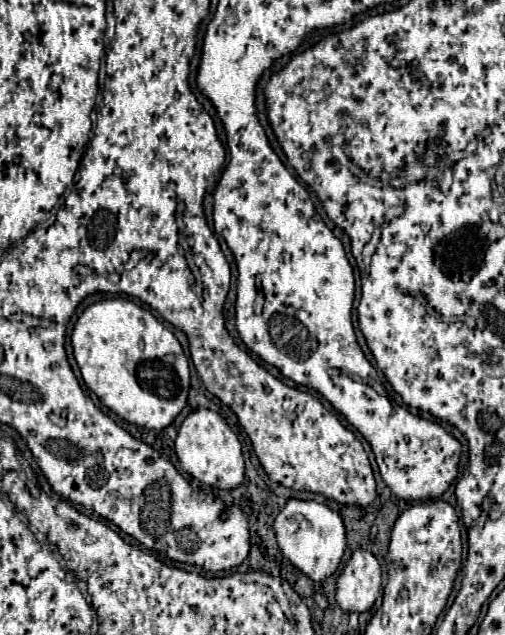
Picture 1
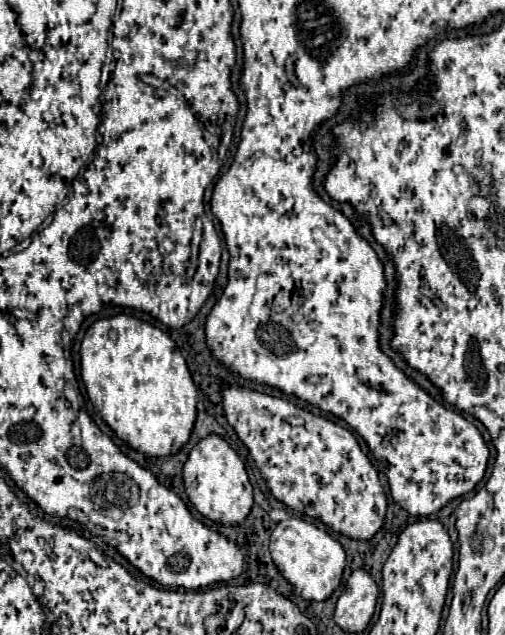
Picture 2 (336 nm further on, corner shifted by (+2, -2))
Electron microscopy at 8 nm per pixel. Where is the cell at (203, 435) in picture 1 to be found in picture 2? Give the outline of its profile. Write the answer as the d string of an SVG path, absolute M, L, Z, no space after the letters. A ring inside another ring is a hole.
M215 433L203 437L191 449L183 465L183 483L185 483L185 493L189 501L195 505L195 509L203 517L211 521L217 521L223 525L237 525L245 521L245 517L253 507L253 487L249 483L243 461L231 449L231 445Z

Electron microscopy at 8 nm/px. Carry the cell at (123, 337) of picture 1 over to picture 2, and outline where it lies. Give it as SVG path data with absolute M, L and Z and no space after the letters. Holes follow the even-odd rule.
M113 315L107 319L95 321L83 341L81 341L81 377L87 389L87 395L101 415L101 419L115 431L119 439L129 443L133 449L145 455L171 455L179 451L193 429L195 423L195 403L197 403L197 387L191 379L187 363L175 345L175 341L155 325L141 321L133 315Z

